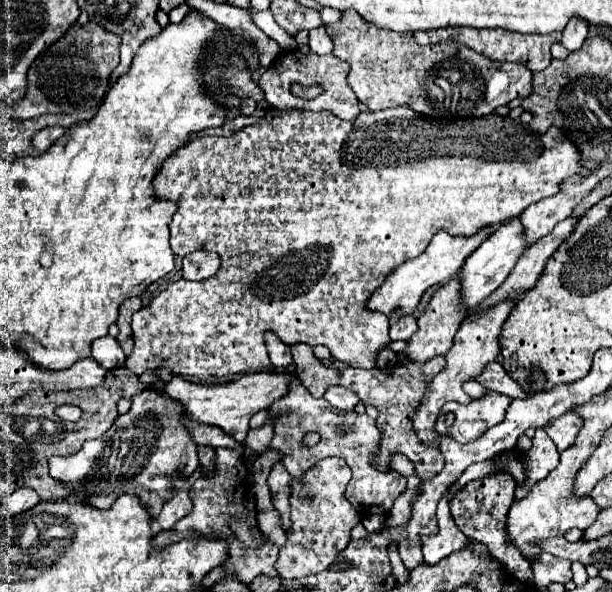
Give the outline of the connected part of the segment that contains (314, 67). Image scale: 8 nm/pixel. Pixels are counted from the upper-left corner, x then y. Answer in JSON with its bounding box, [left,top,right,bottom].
[259,50,359,120]

